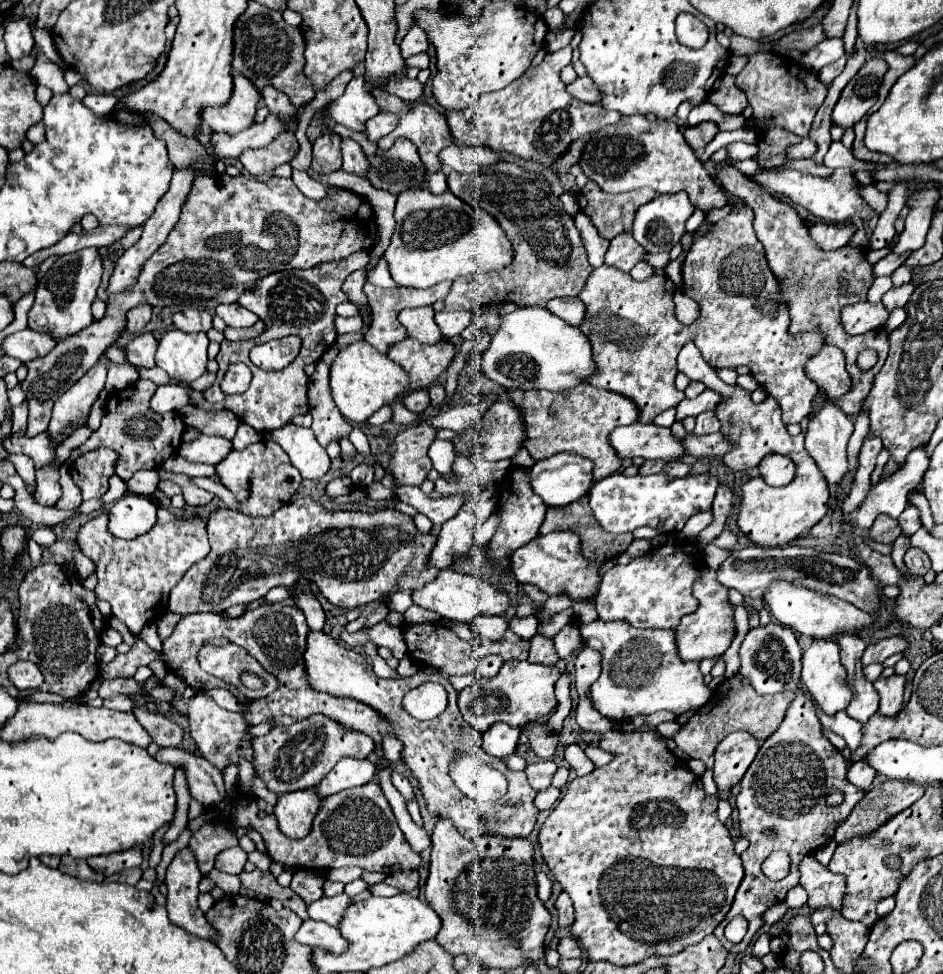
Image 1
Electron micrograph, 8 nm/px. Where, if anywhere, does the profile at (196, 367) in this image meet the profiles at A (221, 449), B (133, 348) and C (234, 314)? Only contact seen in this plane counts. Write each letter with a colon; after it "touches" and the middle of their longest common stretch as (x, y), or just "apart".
A: apart
B: touches (155, 353)
C: apart

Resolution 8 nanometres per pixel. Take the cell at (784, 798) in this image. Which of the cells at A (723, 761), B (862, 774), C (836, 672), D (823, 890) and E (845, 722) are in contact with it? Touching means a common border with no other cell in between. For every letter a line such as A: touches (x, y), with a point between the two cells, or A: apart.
A: touches (750, 763)
B: touches (846, 774)
C: touches (809, 692)
D: touches (799, 865)
E: touches (819, 721)

